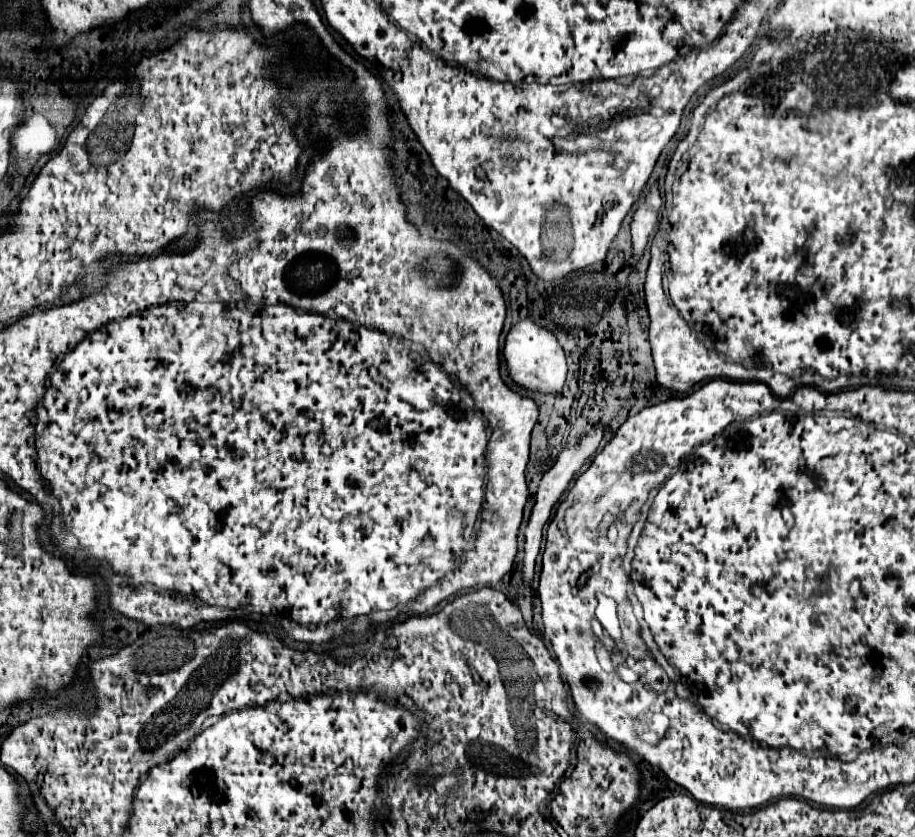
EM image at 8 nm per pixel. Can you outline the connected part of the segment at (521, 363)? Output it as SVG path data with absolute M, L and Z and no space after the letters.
M530 319L520 321L518 325L514 325L506 337L506 345L504 345L504 359L508 365L508 373L510 379L528 389L528 391L536 391L536 393L560 393L566 381L566 355L560 347L560 343L556 341L554 333L550 333L548 329L542 329L540 325L536 325Z

